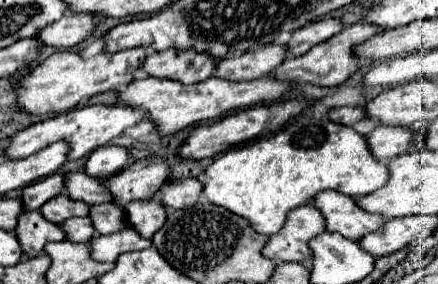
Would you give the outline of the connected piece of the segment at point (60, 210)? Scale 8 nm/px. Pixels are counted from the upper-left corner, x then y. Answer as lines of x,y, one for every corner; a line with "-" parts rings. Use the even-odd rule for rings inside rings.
57,195
53,197
51,201
47,201
43,207
41,207
41,213
47,221
55,223
55,225
61,225
63,221
71,219
71,217
85,217
89,211
89,205
87,203
79,203
79,201
71,201
69,197
65,195
-
49,217
65,217
65,219
49,219

